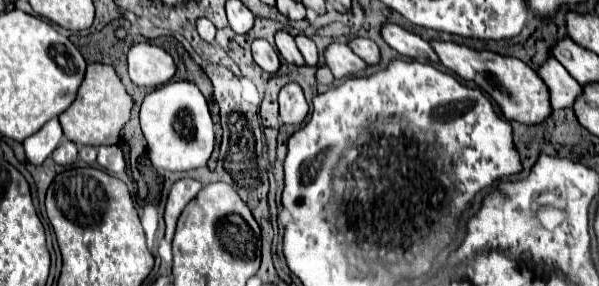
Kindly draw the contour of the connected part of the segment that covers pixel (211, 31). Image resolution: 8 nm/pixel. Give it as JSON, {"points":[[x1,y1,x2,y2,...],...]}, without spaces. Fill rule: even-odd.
{"points":[[198,18,196,26,198,26,198,34,200,34,202,40,206,40,206,42,214,42,216,28,214,28,214,24,212,24,208,18]]}

